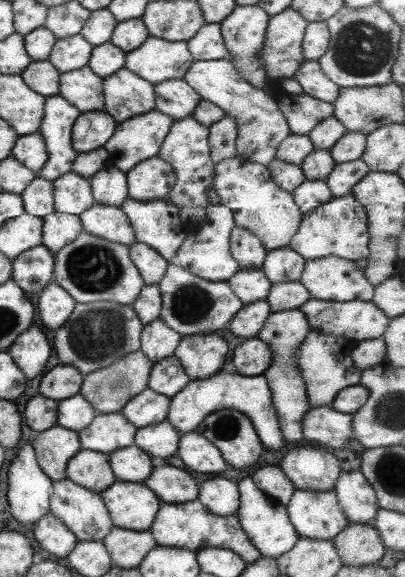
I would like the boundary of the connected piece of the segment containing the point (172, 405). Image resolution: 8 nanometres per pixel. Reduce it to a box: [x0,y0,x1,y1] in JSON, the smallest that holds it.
[166,372,286,450]

